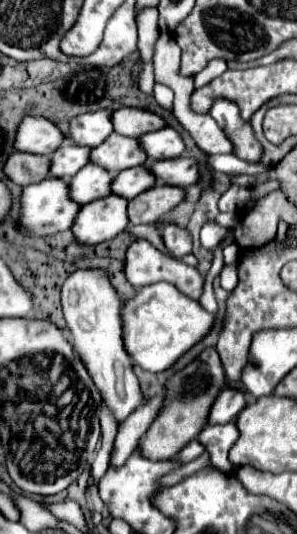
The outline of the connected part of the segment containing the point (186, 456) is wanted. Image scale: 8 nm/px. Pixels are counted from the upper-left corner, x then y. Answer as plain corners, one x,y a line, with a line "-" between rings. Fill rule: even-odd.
192,441
192,443
188,443
188,445
178,453
176,459
178,459
180,463
190,463
190,461
194,461
196,457
200,457
202,453
204,453
204,449
200,447
200,443
194,443
194,441

